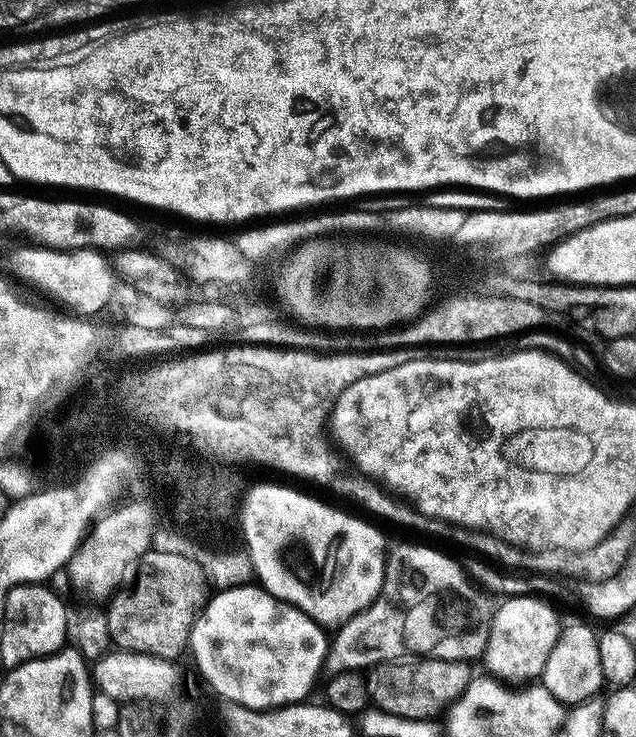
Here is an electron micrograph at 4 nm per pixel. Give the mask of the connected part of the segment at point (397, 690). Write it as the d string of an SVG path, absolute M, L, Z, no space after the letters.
M420 658L416 664L392 662L377 664L367 673L368 699L375 707L392 714L415 720L430 720L445 711L447 705L457 700L474 678L473 665L463 660Z

